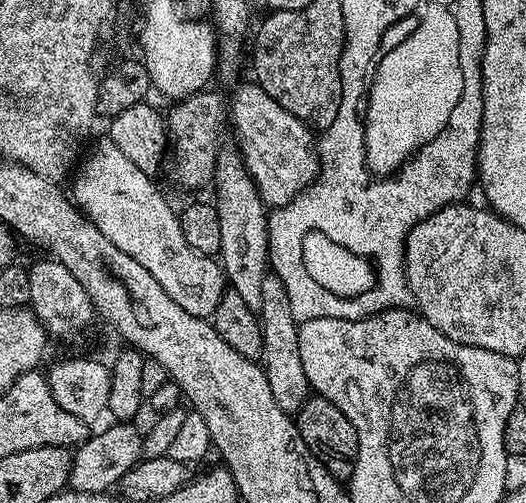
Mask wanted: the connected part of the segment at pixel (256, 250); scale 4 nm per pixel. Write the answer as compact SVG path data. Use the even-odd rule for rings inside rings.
M223 151L219 153L218 161L215 162L216 199L214 205L217 208L217 215L220 217L220 244L218 260L223 269L223 274L227 278L227 283L231 289L239 292L244 302L254 311L258 311L261 305L261 285L264 284L264 276L269 273L269 246L270 240L267 236L267 220L269 218L268 208L258 194L250 174L245 168L241 155Z

